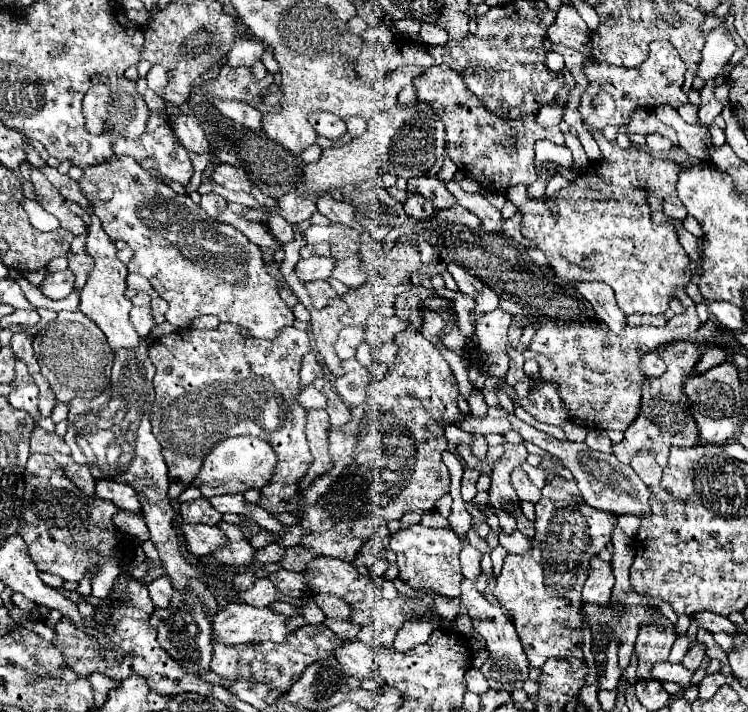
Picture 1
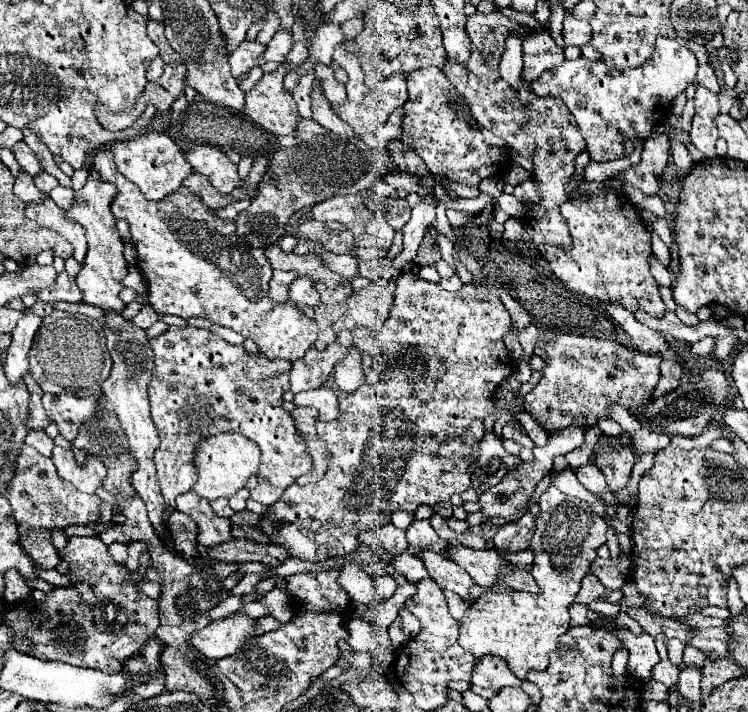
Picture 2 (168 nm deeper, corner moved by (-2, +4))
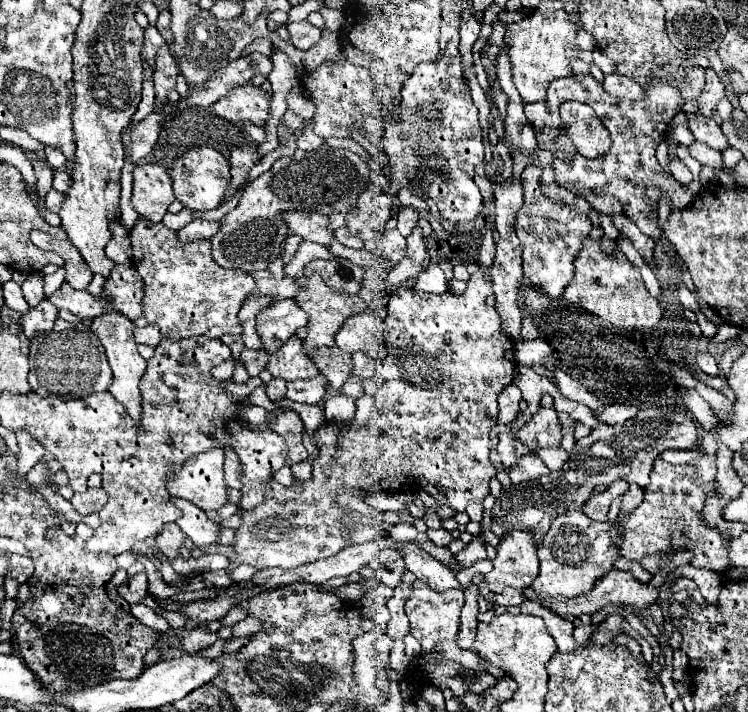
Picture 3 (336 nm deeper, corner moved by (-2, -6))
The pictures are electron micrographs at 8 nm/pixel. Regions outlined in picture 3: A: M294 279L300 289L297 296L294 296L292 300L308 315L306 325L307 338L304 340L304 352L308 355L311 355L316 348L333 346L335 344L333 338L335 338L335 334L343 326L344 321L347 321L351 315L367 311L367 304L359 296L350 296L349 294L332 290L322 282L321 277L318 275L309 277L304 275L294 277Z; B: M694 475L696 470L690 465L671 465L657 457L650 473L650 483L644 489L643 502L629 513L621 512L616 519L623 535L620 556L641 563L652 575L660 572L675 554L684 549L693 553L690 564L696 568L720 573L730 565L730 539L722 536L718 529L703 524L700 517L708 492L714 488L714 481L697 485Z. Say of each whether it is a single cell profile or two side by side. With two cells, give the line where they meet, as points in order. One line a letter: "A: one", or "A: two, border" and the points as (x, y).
A: one
B: one

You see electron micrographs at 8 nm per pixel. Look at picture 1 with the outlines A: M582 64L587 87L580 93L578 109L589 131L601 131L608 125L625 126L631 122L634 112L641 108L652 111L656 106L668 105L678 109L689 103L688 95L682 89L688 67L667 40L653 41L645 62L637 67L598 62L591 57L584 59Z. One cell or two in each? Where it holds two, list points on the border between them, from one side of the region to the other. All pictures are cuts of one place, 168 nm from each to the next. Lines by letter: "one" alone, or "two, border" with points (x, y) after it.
A: one

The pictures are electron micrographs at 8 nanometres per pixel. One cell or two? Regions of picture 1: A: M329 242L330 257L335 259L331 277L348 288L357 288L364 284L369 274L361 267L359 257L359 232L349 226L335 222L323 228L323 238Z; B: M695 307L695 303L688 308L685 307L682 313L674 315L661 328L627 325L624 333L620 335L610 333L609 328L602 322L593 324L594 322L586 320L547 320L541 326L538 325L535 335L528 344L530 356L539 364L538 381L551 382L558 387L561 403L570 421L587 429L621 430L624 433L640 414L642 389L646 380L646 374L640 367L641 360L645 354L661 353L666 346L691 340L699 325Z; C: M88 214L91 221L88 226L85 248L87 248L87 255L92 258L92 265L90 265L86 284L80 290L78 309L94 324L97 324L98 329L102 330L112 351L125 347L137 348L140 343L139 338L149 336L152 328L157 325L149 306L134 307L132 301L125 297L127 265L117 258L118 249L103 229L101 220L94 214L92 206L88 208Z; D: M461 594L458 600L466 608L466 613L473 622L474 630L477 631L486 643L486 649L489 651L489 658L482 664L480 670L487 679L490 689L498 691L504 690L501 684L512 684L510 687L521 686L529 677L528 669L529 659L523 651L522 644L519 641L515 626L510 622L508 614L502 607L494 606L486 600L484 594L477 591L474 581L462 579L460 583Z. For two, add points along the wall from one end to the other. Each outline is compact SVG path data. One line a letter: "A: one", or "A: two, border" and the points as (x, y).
A: one
B: one
C: two, border (133, 306), (129, 312), (129, 319), (139, 337)
D: one

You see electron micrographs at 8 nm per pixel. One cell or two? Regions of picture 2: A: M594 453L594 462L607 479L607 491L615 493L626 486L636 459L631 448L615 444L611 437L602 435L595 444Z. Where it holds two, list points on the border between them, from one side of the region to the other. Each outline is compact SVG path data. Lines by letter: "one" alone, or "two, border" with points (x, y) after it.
A: one

